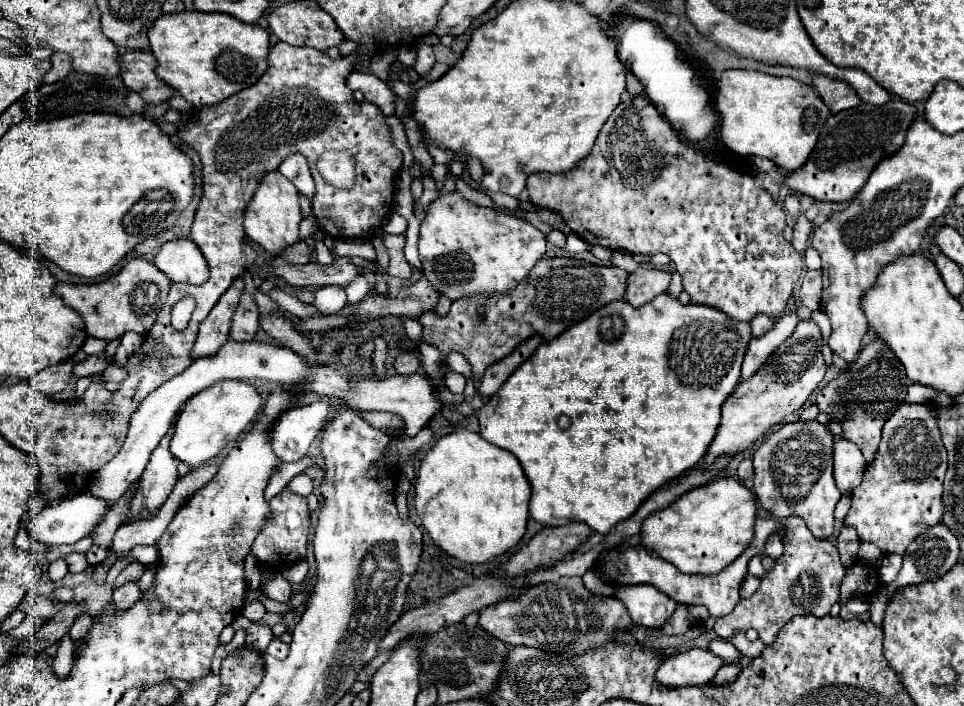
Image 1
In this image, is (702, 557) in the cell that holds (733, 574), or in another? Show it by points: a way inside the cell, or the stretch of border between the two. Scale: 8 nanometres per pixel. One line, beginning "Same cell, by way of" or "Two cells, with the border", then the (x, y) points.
Two cells, with the border (663, 559), (668, 561), (668, 563), (672, 563), (682, 573), (715, 575), (723, 571), (729, 564), (732, 564), (746, 550), (746, 547), (752, 540)

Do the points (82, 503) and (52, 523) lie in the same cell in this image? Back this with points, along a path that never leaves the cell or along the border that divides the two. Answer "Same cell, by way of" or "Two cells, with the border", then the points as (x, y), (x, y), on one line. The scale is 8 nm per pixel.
Same cell, by way of (63, 514)

